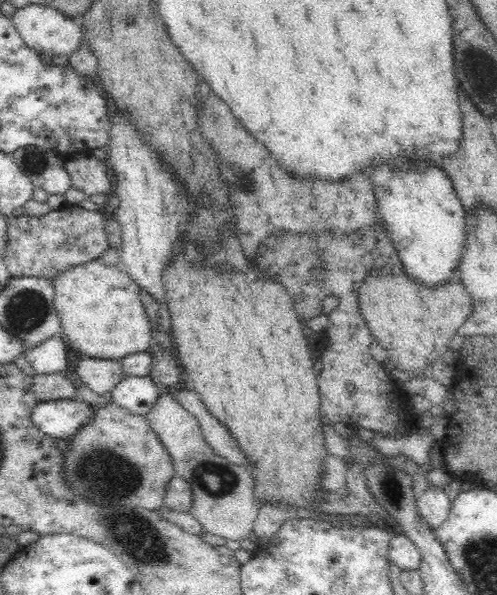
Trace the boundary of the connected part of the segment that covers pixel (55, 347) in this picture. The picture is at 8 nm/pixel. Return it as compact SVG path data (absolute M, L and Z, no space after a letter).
M60 336L48 338L46 342L28 349L24 355L34 368L36 375L63 373L67 368L68 349Z

